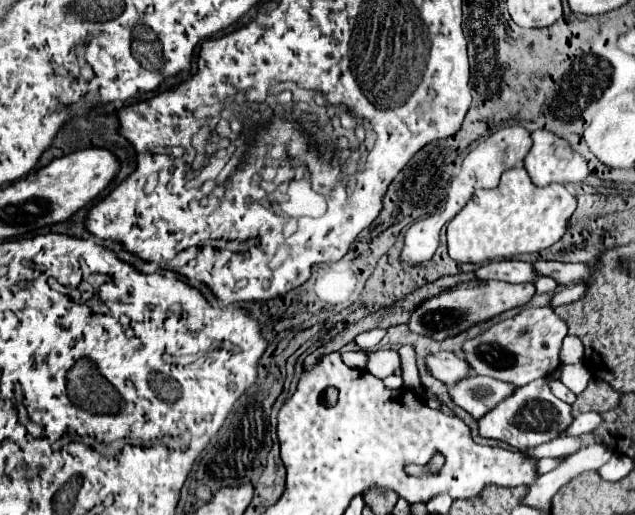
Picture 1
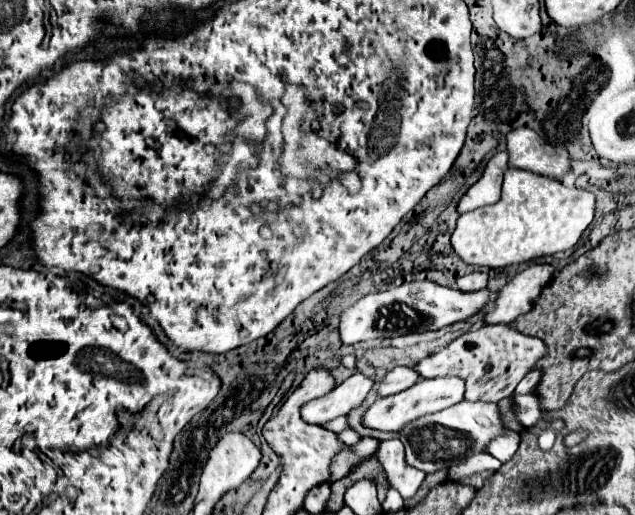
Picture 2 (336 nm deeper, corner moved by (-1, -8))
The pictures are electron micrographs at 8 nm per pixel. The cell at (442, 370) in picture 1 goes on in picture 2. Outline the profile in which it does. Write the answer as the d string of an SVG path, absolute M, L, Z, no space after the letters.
M396 367L396 369L388 371L386 377L380 381L378 395L386 397L386 395L400 393L400 391L408 389L410 385L414 385L418 379L420 379L420 375L416 373L414 367Z

